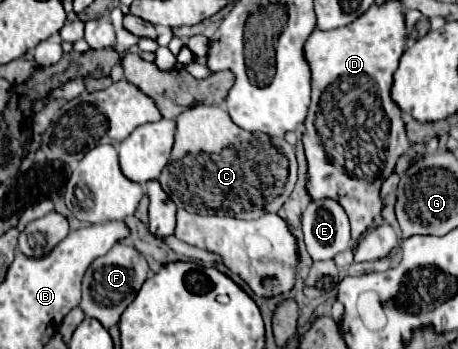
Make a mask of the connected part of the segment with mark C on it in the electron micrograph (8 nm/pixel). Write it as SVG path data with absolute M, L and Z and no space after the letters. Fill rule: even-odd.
M196 105L186 109L176 119L176 141L170 153L170 163L162 171L162 189L176 207L190 213L230 211L238 219L256 219L264 213L276 213L290 197L296 183L296 157L292 145L282 137L266 137L264 133L246 133L232 123L224 107Z

